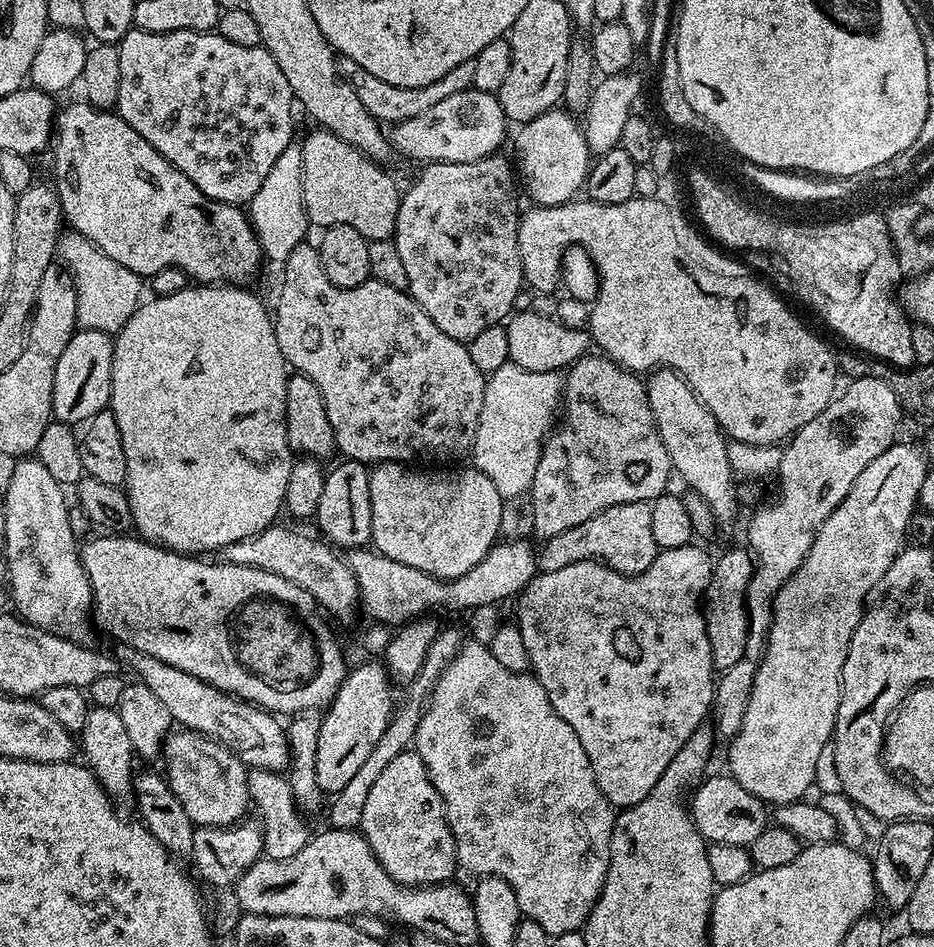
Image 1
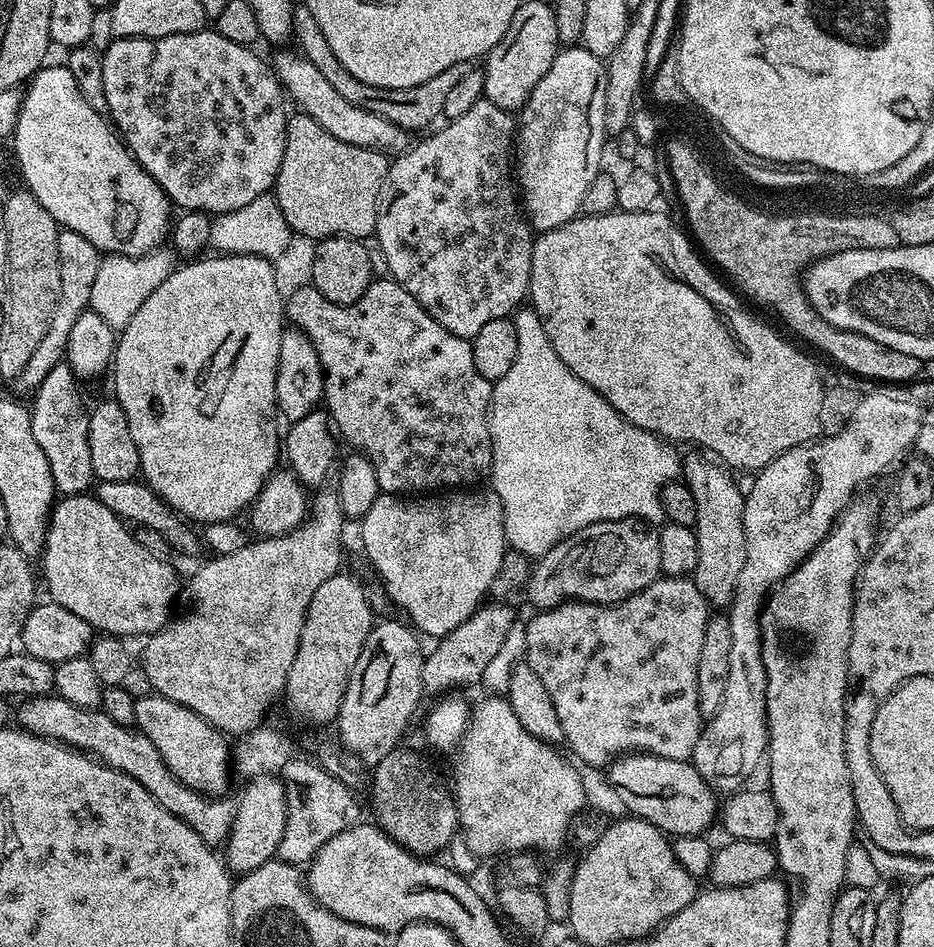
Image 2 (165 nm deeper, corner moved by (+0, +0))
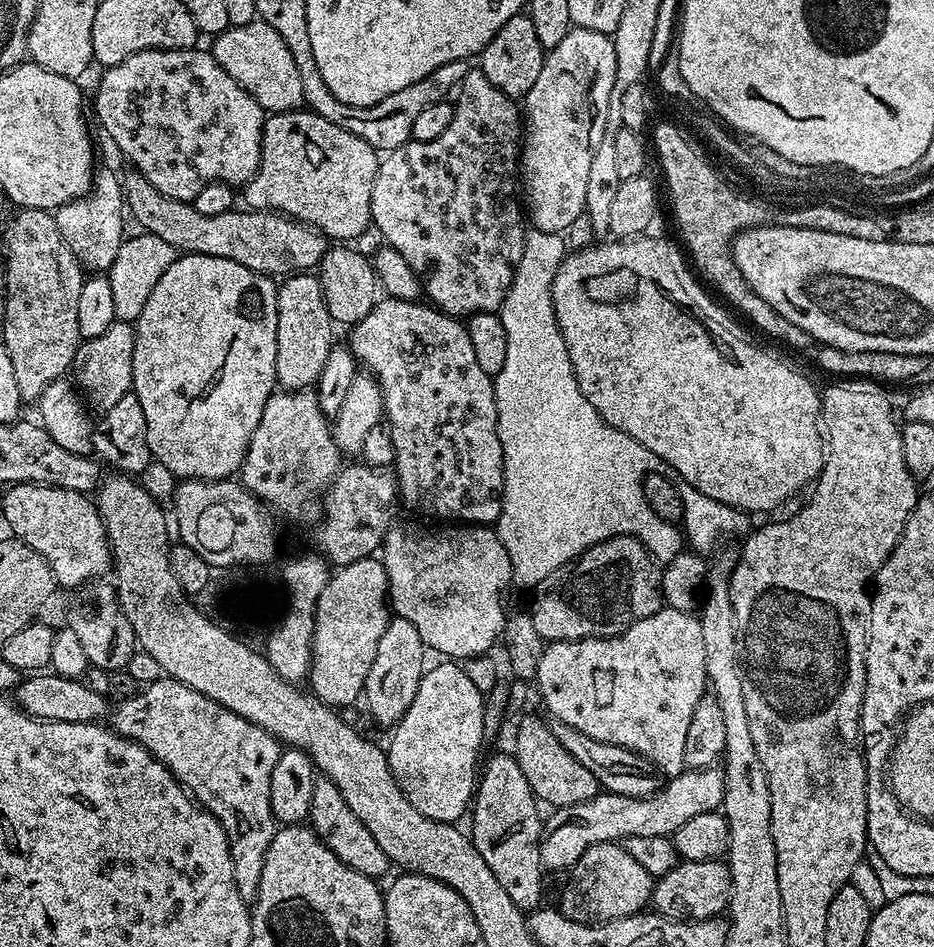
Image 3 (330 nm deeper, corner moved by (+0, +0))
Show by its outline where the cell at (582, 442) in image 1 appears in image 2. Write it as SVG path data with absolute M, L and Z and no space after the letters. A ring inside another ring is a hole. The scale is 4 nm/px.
M485 602L458 626L458 630L450 630L450 634L435 641L436 649L425 655L422 666L422 686L428 696L436 698L449 690L464 690L460 688L476 684L483 678L484 671L495 662L496 655L508 640L508 631L516 620L512 606L508 602Z

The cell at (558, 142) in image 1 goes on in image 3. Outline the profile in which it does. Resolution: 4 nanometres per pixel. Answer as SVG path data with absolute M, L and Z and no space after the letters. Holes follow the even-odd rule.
M574 26L558 46L547 49L542 71L524 97L520 159L522 194L537 231L560 233L585 213L587 172L605 132L615 69L614 42L607 32Z

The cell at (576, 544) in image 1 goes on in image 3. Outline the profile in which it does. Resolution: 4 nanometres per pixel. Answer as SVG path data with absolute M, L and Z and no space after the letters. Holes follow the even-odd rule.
M615 536L590 546L534 589L530 615L541 640L616 636L662 607L661 569L633 536Z

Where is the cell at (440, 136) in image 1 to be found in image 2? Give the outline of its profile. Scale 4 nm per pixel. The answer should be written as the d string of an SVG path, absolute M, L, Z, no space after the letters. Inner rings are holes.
M299 51L280 52L276 57L271 57L272 70L280 79L280 86L284 89L287 99L297 105L299 111L312 116L322 130L334 134L334 138L342 142L350 142L350 146L362 146L373 148L376 152L385 154L399 154L410 146L410 133L407 128L398 126L378 114L370 114L368 110L362 110L362 106L354 106L326 82L326 77L318 71L318 66L310 62Z

